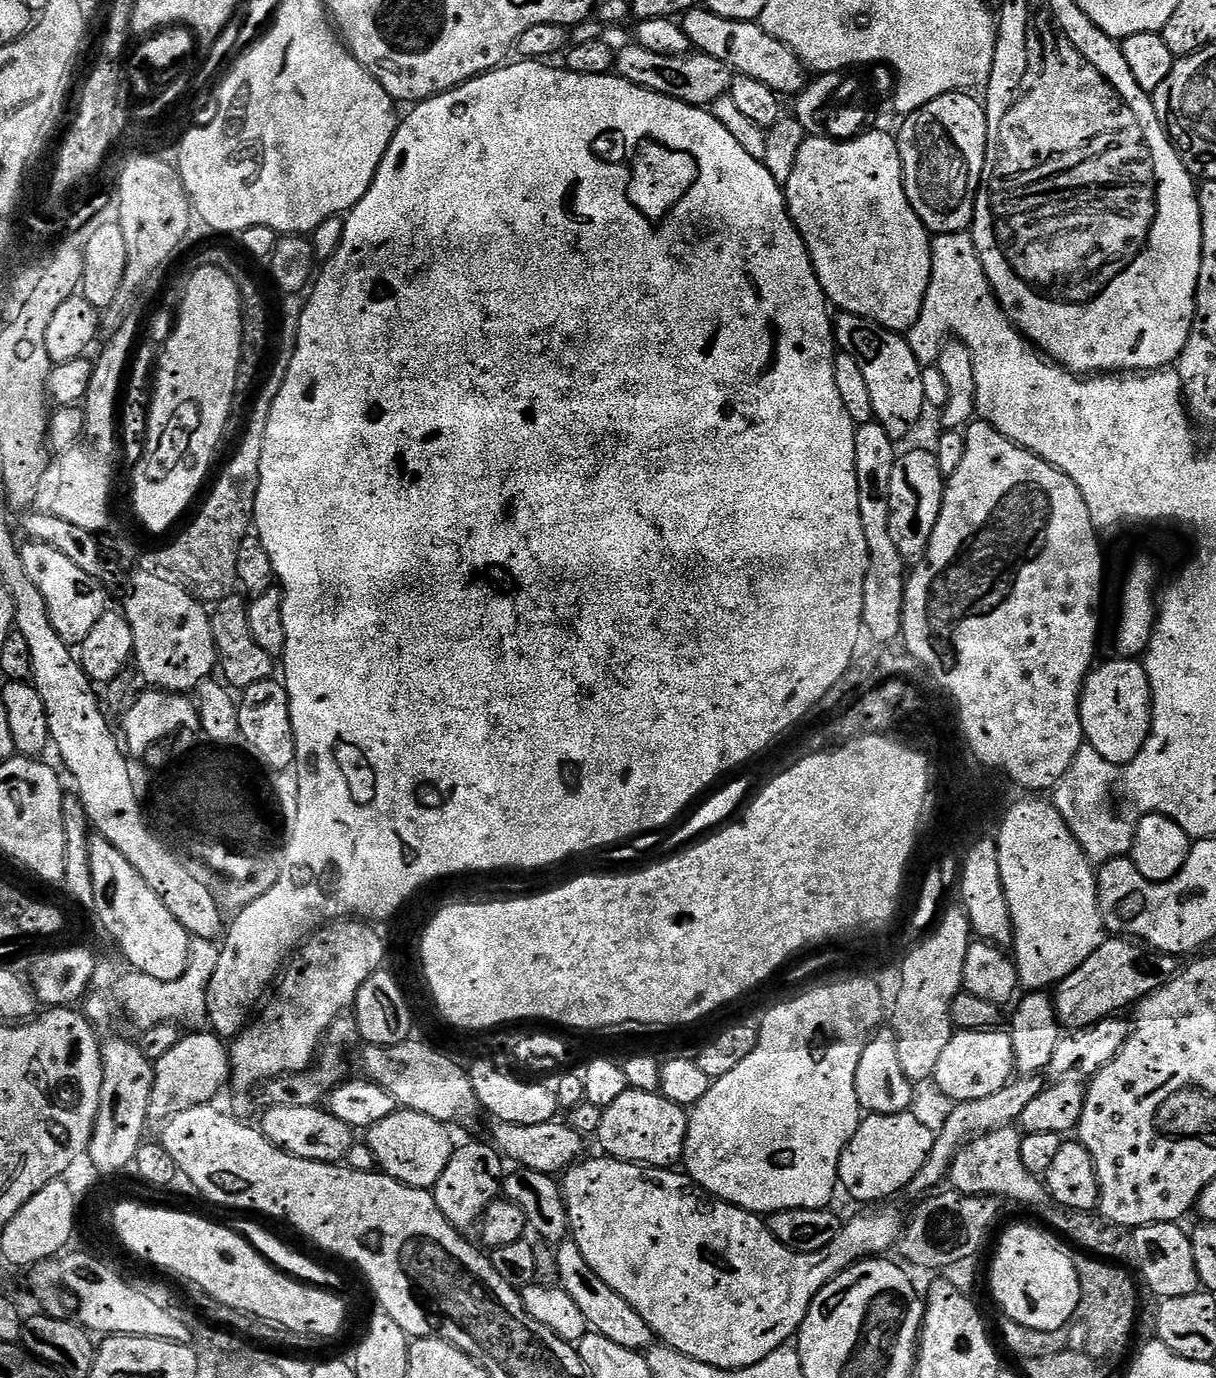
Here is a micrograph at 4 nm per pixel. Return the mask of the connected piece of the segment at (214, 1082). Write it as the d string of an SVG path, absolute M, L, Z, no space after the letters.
M196 1030L193 1036L181 1035L180 1041L170 1050L160 1052L154 1060L154 1086L150 1090L149 1117L163 1122L182 1110L211 1104L216 1095L229 1083L232 1072L230 1048L211 1030Z

